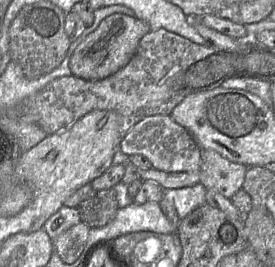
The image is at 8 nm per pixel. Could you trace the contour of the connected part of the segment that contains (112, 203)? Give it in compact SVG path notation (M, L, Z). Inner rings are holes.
M113 188L94 191L77 206L80 220L89 228L102 228L108 225L119 209Z

